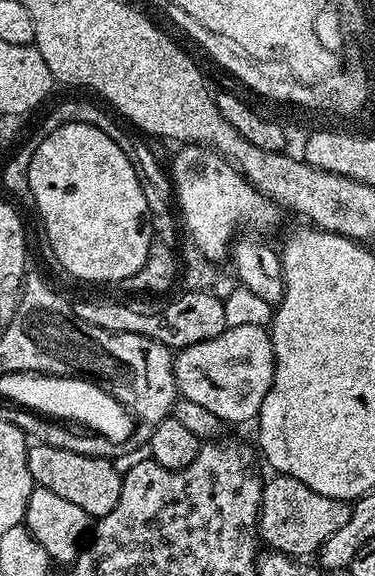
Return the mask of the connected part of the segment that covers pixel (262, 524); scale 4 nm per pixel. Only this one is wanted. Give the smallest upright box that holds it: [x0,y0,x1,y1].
[258,474,351,558]

